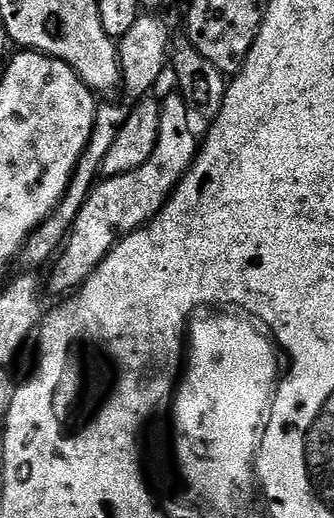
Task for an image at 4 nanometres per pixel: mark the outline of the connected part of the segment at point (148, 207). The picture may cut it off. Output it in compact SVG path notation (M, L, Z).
M174 92L162 98L159 142L149 160L137 167L137 171L100 180L87 197L56 260L57 267L51 277L53 292L65 295L82 287L118 241L151 224L190 171L201 149L201 141L198 136L195 138L195 129L191 126L193 113L188 102L182 92Z

